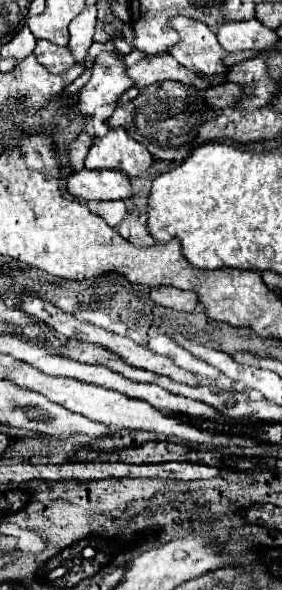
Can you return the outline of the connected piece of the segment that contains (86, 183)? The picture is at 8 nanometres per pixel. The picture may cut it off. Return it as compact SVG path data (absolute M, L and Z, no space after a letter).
M80 169L68 177L68 191L86 201L126 201L132 197L132 179L118 169Z

